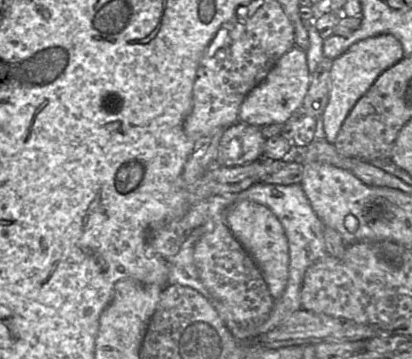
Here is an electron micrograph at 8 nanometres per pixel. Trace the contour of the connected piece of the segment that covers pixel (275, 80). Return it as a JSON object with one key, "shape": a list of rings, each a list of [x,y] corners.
{"shape":[[[297,46],[292,47],[278,59],[265,79],[247,94],[239,108],[239,122],[259,127],[273,123],[284,124],[302,105],[309,83],[306,52]]]}

